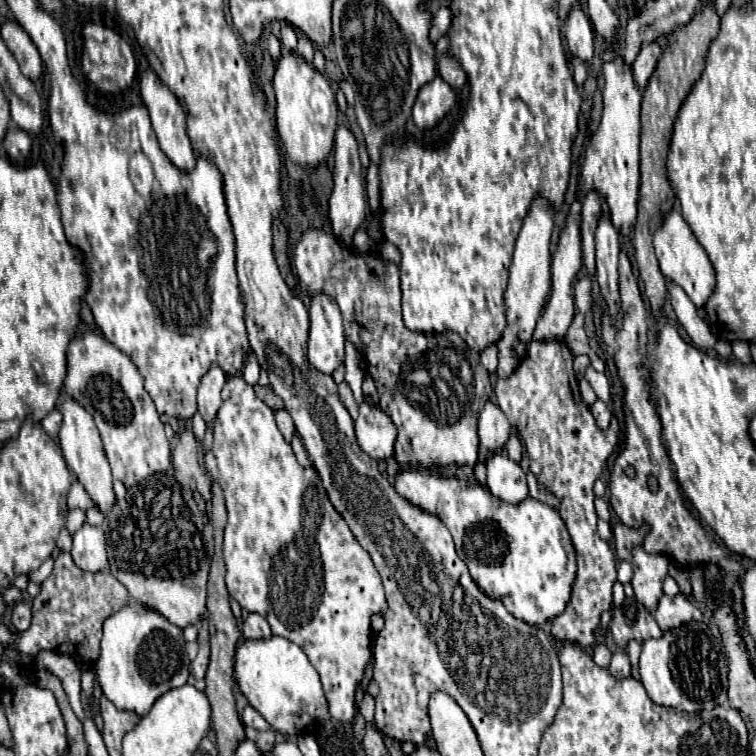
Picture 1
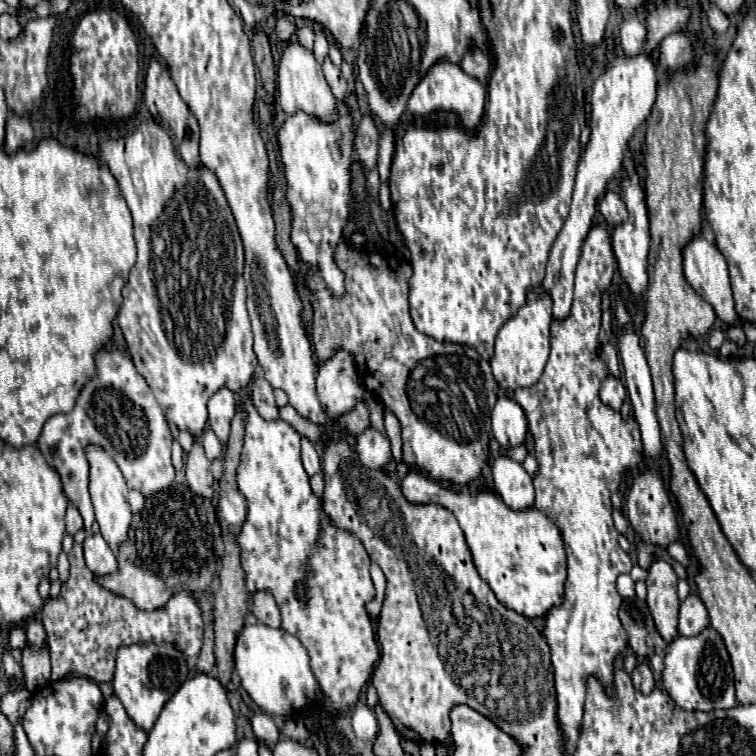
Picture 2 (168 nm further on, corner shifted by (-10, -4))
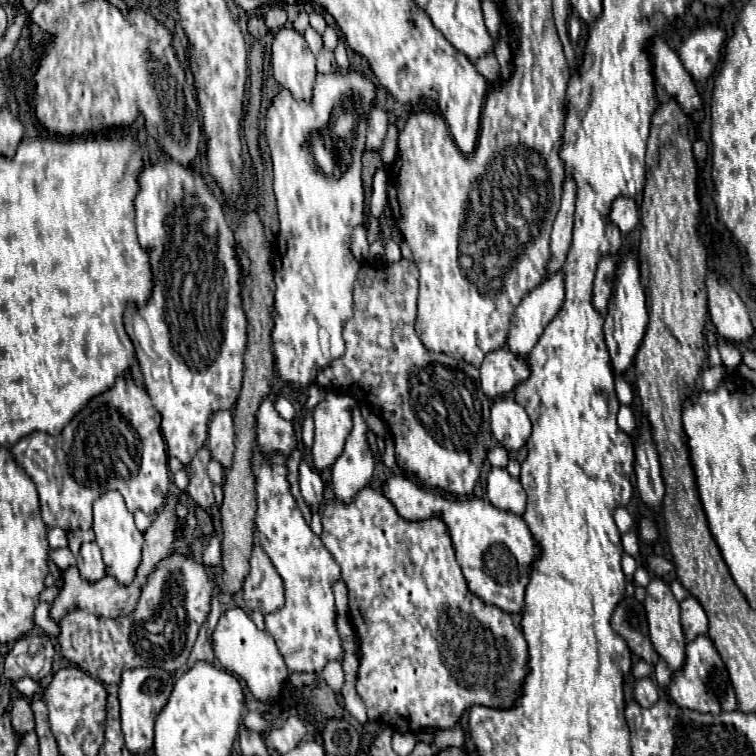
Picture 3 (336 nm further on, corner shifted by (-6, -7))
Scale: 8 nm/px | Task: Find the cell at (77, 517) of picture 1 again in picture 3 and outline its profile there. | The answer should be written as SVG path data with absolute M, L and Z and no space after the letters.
M129 376L119 378L117 384L93 398L61 432L61 436L49 436L45 432L31 432L27 438L17 442L11 448L11 456L27 476L35 482L39 492L39 508L41 518L47 528L59 526L63 530L89 530L93 522L93 502L99 498L99 494L105 494L107 490L115 488L121 492L127 510L133 514L137 510L143 510L145 514L153 514L165 500L167 488L169 488L170 471L168 468L168 455L165 452L165 440L161 436L161 430L155 422L155 408L145 392L145 388L137 386Z

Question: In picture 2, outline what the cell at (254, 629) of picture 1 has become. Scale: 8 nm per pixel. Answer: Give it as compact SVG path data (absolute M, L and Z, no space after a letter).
M261 591L253 595L251 601L251 613L259 619L259 623L279 629L281 627L281 615L279 615L279 607L275 603L275 599L271 597L271 593Z

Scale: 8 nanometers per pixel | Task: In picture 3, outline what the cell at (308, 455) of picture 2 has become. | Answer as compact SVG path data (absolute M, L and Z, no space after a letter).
M301 462L299 466L299 484L301 484L301 494L311 512L319 512L323 502L323 482L319 472L315 472L309 462Z

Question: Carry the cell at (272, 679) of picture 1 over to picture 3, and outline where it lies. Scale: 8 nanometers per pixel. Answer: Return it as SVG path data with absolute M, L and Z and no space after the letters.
M239 606L227 608L219 616L219 622L213 632L213 650L215 650L215 658L219 660L219 664L227 672L239 676L245 682L247 690L261 702L267 702L267 704L273 702L281 690L281 682L287 680L289 676L275 640L267 632L259 630L249 618L249 614Z

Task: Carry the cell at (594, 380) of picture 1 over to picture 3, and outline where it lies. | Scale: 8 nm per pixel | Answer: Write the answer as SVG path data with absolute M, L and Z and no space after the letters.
M621 406L619 408L619 414L617 414L617 422L619 422L619 428L629 434L631 438L635 436L635 414L631 412L631 408L627 406Z

